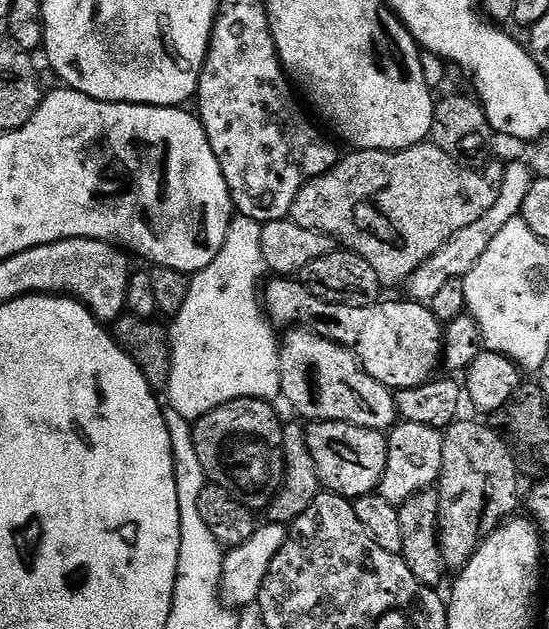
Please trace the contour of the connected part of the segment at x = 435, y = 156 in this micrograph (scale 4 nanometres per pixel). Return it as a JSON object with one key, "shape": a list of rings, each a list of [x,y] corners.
{"shape":[[[425,140],[418,146],[411,146],[405,150],[357,150],[353,149],[352,154],[348,154],[337,161],[336,166],[330,172],[323,174],[321,178],[310,178],[304,183],[304,186],[298,192],[298,196],[294,200],[294,208],[292,209],[290,218],[302,228],[310,228],[314,232],[323,232],[331,238],[336,239],[337,243],[345,250],[352,250],[358,256],[362,256],[362,260],[366,260],[366,264],[370,264],[370,268],[374,268],[374,272],[378,272],[381,283],[385,287],[396,286],[407,283],[409,276],[413,274],[418,267],[426,260],[430,260],[442,247],[449,242],[455,234],[462,232],[462,228],[470,228],[470,224],[474,224],[474,220],[482,220],[482,216],[486,216],[486,212],[490,212],[490,208],[494,208],[494,200],[496,199],[496,191],[498,182],[495,177],[484,174],[483,169],[473,168],[470,166],[460,166],[453,158],[446,156],[446,152],[442,152],[442,148],[433,146],[431,141]]]}

